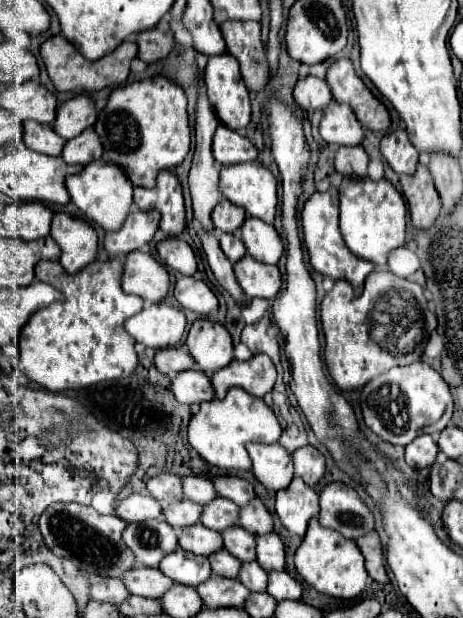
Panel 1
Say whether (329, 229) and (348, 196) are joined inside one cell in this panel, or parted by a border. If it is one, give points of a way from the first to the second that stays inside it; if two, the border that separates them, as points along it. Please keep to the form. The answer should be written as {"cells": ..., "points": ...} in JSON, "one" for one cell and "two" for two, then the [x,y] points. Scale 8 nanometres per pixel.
{"cells":"two","points":[[338,189],[339,227],[343,241],[345,241],[345,245],[356,256],[372,261],[375,265]]}

